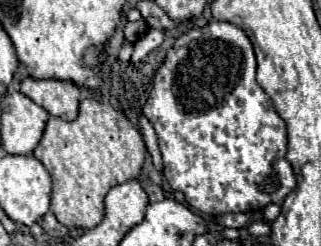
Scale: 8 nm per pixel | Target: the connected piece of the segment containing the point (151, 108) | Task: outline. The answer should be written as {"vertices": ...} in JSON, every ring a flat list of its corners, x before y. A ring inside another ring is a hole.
{"vertices":[[212,20,210,24,202,26,202,28,192,28,186,34,182,34,174,46,168,50,164,64,158,68,156,76,154,76,154,86,152,92,142,108,142,112,148,116,148,120,152,122,156,134,158,134,158,142,160,142,160,152,162,152,162,162,164,162,164,178,168,180,168,184,172,186,172,190,182,192,186,196,186,202,210,216,224,216,228,212,254,212,254,210,262,210,266,204,282,204,286,194,292,192,296,188,296,176,294,170,290,166,290,162,286,160,286,122,278,116,270,96,258,86,256,82,256,56,252,50,252,44,248,40,248,36,234,24,230,22,216,22],[272,176,278,178,280,186,274,192,262,192,260,184,270,180]]}

